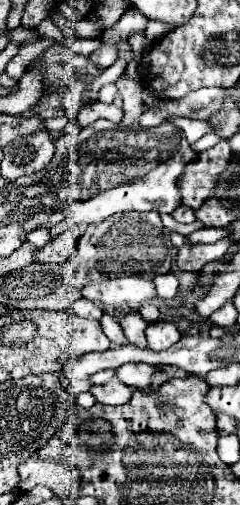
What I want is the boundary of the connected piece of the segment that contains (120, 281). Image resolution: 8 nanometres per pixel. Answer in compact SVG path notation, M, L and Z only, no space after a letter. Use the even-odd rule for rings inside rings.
M128 275L128 277L116 277L116 279L106 279L100 283L86 285L82 289L82 295L86 299L102 301L106 305L136 307L152 301L156 297L156 291L152 279L140 275Z

